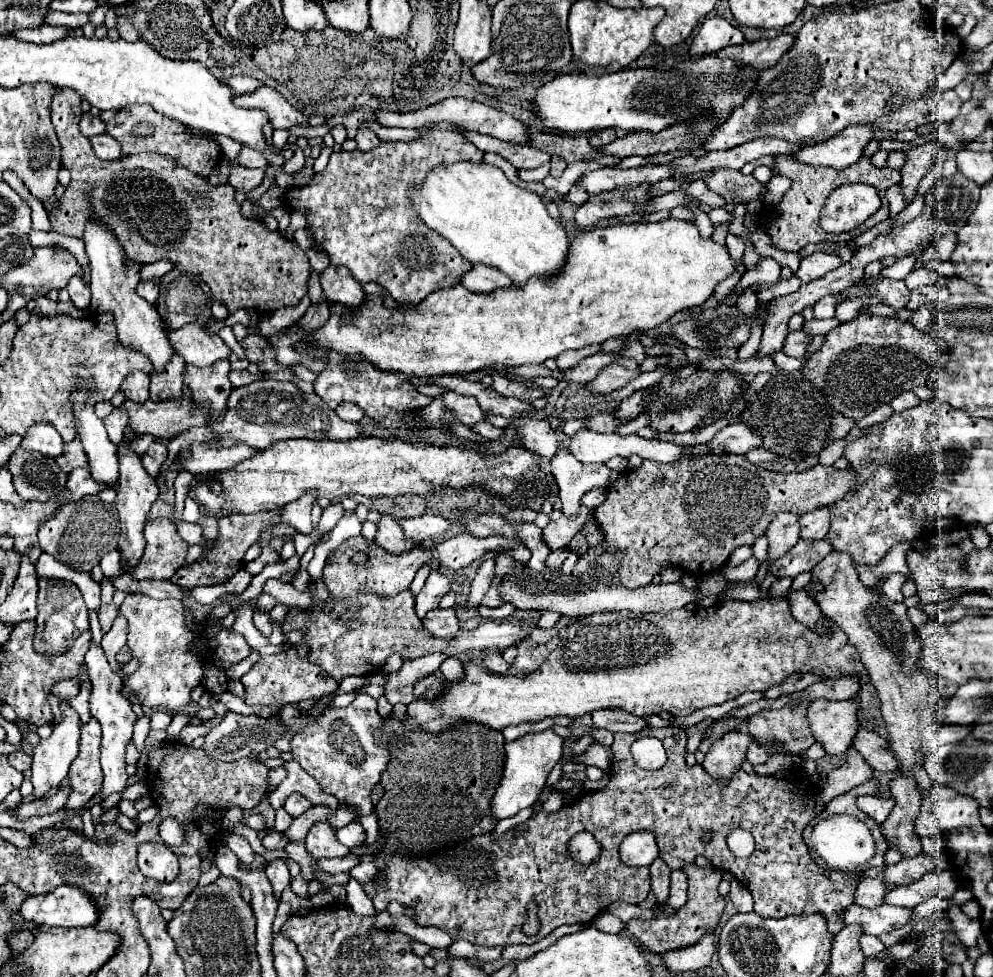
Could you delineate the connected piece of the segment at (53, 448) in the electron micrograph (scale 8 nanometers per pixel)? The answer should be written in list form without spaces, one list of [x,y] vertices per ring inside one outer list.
[[[43,422],[31,426],[31,430],[21,440],[21,448],[41,452],[47,458],[57,458],[59,454],[63,454],[63,438],[55,430],[55,426]]]

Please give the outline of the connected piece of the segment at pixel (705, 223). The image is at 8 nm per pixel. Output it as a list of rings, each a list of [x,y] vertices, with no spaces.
[[[689,204],[689,208],[695,213],[695,224],[703,237],[710,238],[714,232],[713,224],[708,214],[699,210],[695,204]]]

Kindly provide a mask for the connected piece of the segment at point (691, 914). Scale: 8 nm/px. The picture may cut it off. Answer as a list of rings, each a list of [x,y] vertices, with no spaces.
[[[688,864],[683,871],[688,878],[687,904],[679,910],[675,910],[675,914],[665,914],[663,912],[663,904],[655,904],[651,910],[655,912],[655,916],[651,920],[639,920],[633,918],[627,922],[627,932],[631,936],[635,936],[643,946],[647,946],[651,952],[667,952],[667,950],[677,950],[677,948],[685,948],[691,946],[693,942],[697,942],[707,930],[713,930],[719,924],[719,918],[725,910],[725,896],[721,896],[717,892],[717,884],[721,880],[721,872],[713,866],[707,868],[697,868],[695,864]]]

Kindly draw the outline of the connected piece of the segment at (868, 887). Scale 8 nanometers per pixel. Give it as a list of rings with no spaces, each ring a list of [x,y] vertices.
[[[861,878],[855,884],[855,904],[859,906],[879,906],[879,898],[883,898],[883,890],[889,890],[883,880]]]

